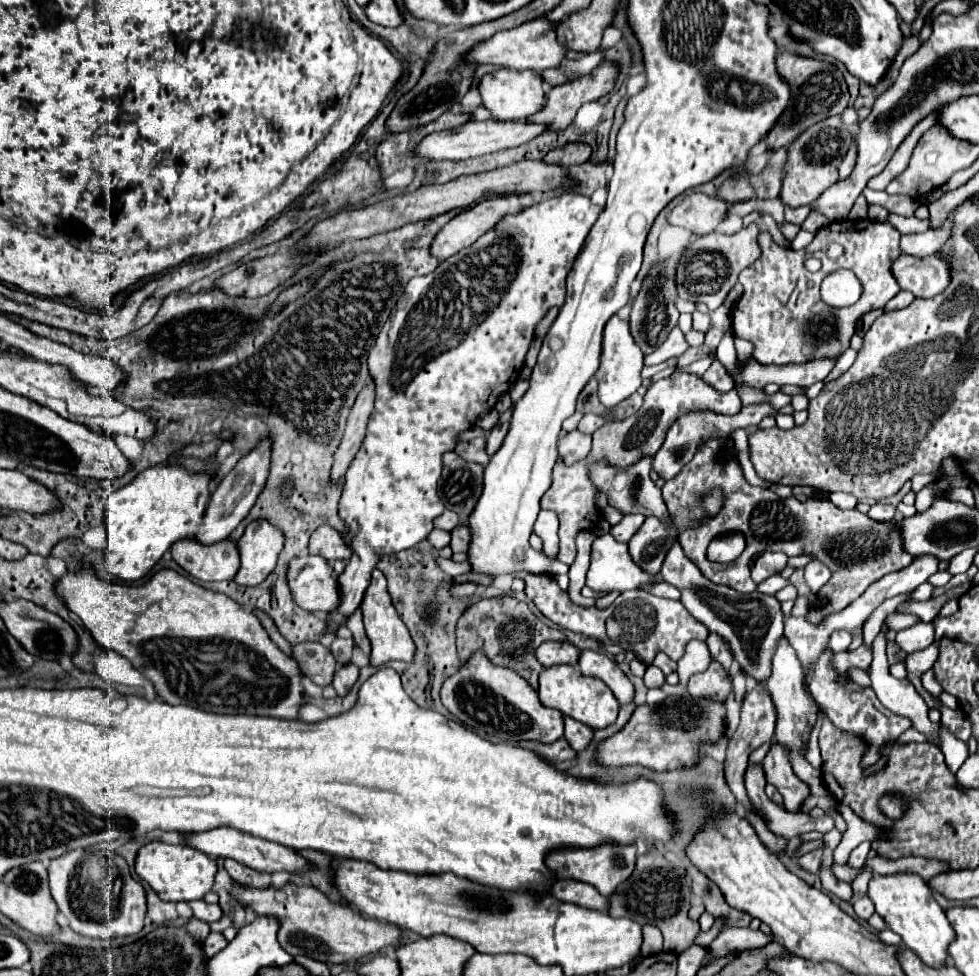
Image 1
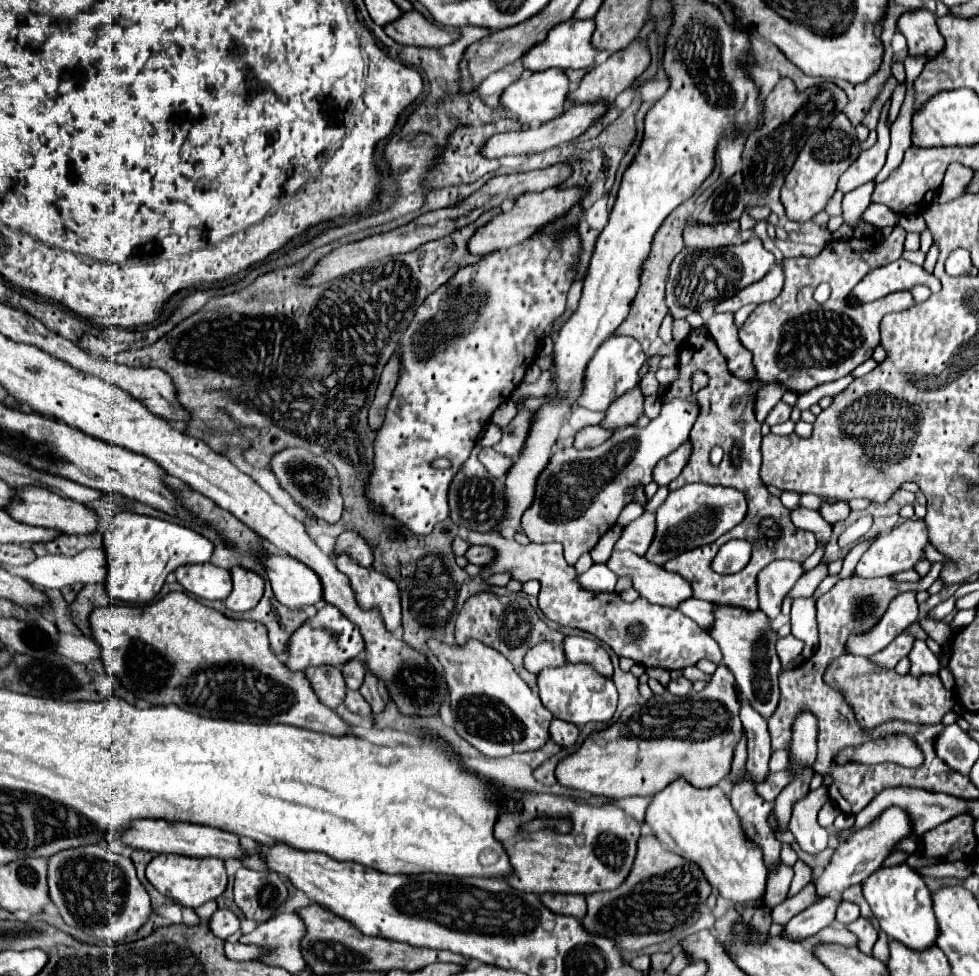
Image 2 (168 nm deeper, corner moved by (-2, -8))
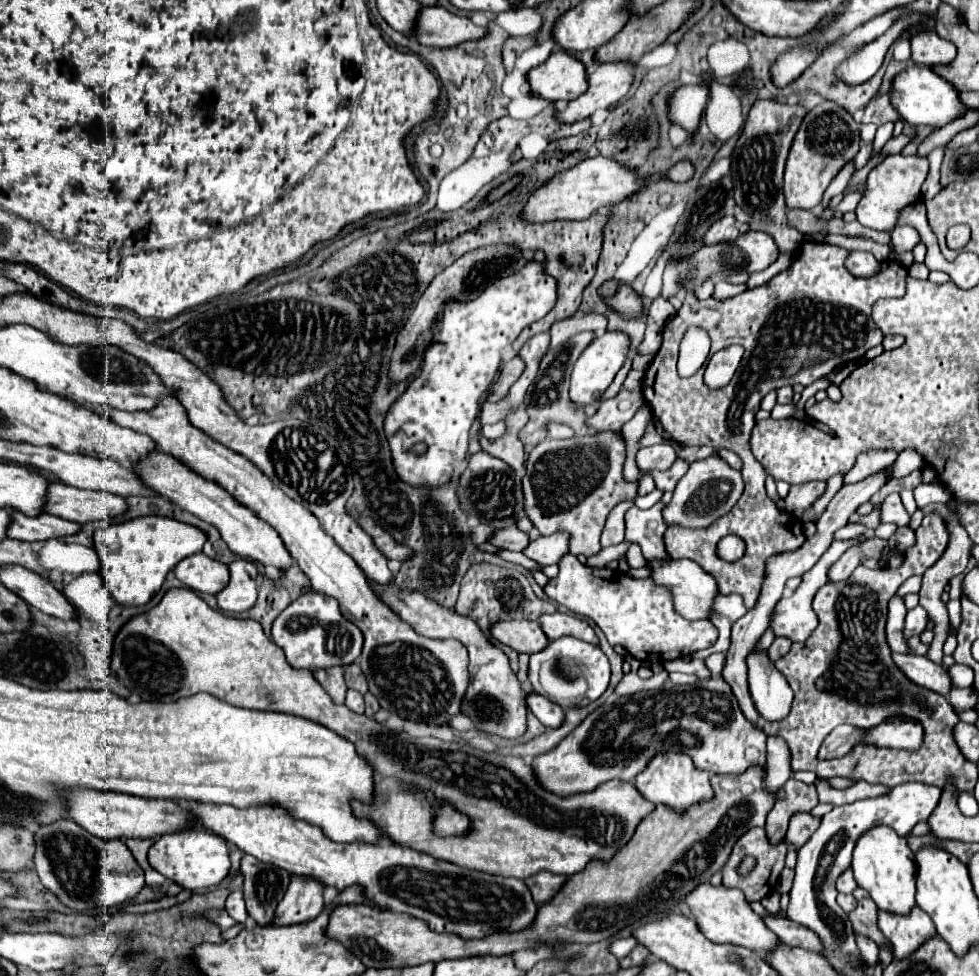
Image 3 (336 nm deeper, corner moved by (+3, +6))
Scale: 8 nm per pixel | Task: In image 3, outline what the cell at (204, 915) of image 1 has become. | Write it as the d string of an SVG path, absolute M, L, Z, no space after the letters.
M232 892L228 898L226 898L226 912L236 920L236 922L246 922L248 918L248 912L244 908L244 898L242 898L242 892Z

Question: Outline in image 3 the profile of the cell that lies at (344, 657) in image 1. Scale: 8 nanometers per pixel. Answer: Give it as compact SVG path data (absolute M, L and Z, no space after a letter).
M352 662L352 666L344 666L344 680L346 680L348 688L354 688L360 694L366 694L368 684L366 684L366 678L364 678L358 662Z

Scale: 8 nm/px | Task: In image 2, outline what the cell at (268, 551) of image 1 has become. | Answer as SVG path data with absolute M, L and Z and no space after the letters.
M239 566L231 570L231 578L233 578L233 592L225 600L225 606L231 612L245 612L255 608L263 596L265 586L263 578Z

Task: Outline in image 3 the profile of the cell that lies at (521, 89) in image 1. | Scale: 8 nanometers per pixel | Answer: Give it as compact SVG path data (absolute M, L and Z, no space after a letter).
M564 50L552 52L550 58L526 74L534 94L548 102L570 102L586 90L584 64Z

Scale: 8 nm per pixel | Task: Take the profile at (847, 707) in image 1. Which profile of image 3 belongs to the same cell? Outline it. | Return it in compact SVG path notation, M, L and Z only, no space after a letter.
M892 654L894 664L914 682L916 686L934 690L942 696L950 694L950 676L948 672L940 666L930 662L926 656L910 656L910 654Z

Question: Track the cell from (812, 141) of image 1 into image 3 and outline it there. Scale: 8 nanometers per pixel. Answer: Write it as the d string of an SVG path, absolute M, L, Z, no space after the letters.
M824 100L822 104L812 108L802 120L802 126L794 138L786 162L786 174L784 174L786 206L802 210L812 210L814 206L818 206L832 178L840 172L840 168L846 162L850 162L858 154L858 146L860 146L860 132L850 112L846 112L842 106L830 100Z

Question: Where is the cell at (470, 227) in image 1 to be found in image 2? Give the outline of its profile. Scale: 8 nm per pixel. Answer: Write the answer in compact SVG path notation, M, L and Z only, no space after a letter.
M577 186L547 188L545 192L537 192L531 196L519 196L519 200L513 204L513 208L509 212L501 212L487 226L483 226L475 232L475 236L469 240L469 252L483 256L483 254L491 254L495 250L503 250L503 248L511 248L515 244L521 244L527 238L535 236L539 230L543 230L549 222L563 218L575 204L581 204L581 200L585 196L587 196L587 190L577 188Z

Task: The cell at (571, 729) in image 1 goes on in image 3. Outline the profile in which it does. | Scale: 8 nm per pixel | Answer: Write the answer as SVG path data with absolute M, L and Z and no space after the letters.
M536 692L528 696L528 708L546 728L560 728L564 722L564 710Z

